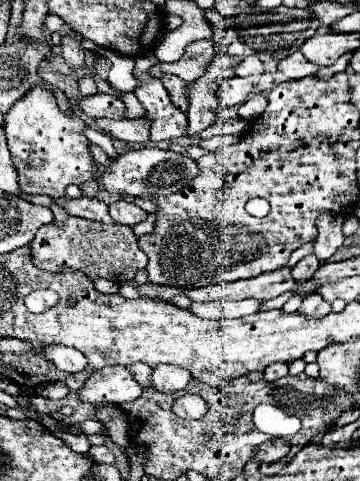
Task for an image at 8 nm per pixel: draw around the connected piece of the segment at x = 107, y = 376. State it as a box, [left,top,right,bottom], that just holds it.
[79,365,143,403]

